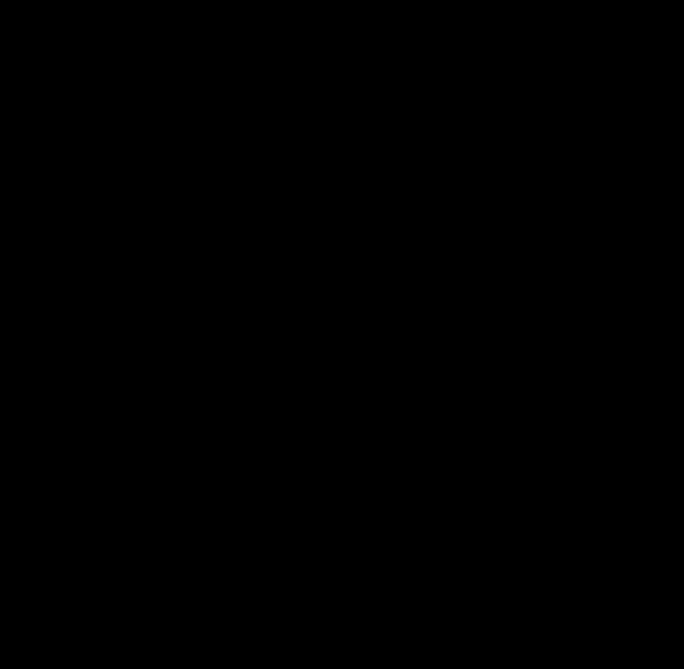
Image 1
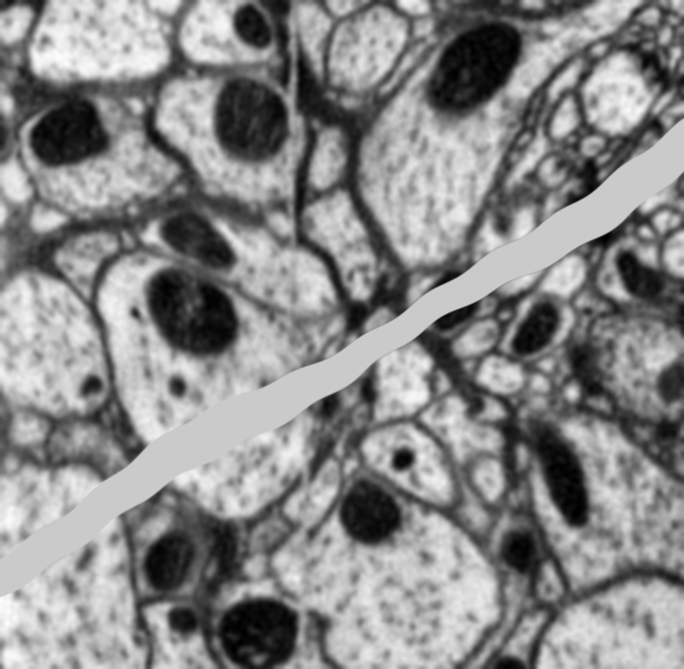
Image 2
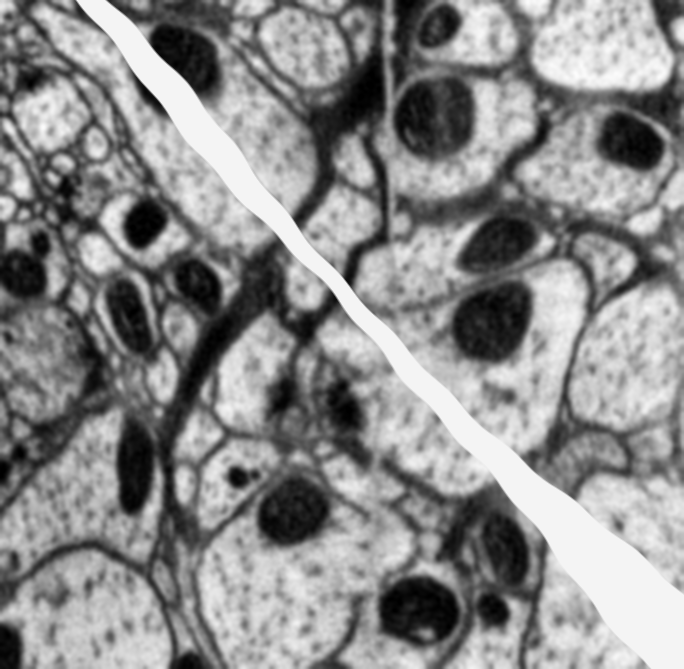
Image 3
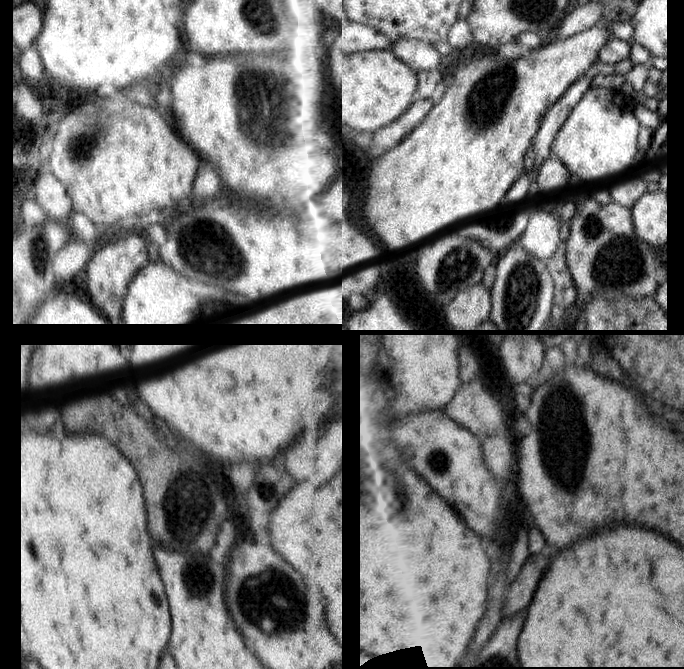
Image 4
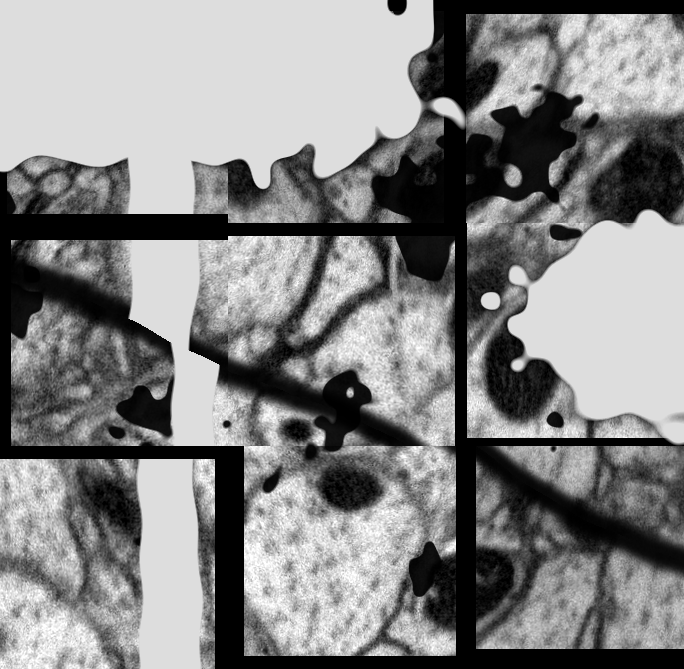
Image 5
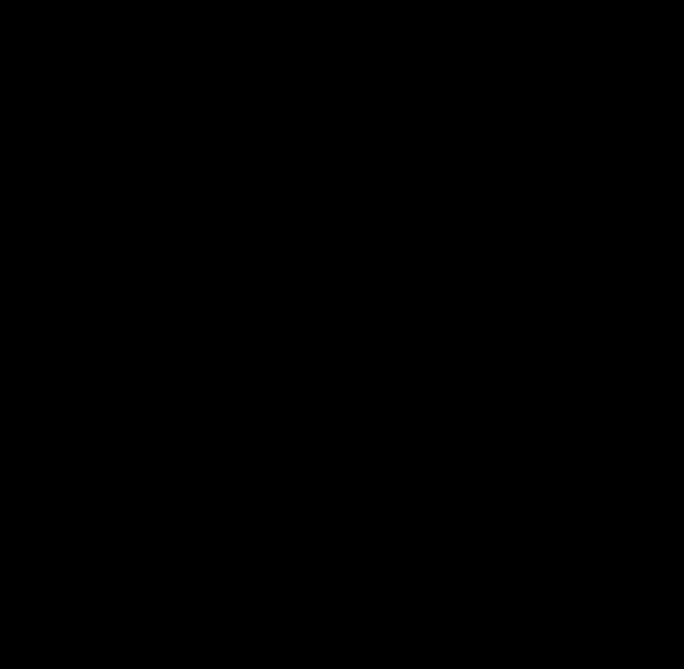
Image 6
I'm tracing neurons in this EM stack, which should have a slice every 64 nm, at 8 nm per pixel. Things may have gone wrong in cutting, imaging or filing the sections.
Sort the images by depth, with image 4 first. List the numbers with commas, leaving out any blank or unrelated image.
4, 3, 2, 5

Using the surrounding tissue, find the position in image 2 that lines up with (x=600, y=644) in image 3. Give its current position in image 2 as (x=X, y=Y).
(x=68, y=615)

